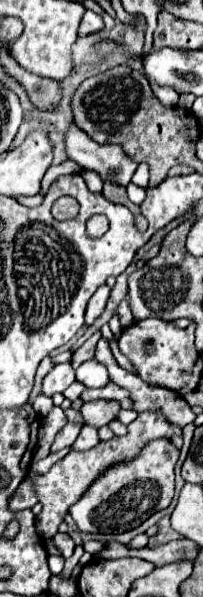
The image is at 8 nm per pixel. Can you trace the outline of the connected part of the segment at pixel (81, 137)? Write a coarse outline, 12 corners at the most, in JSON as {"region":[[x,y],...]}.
{"region":[[75,122],[65,132],[67,156],[103,180],[127,186],[137,164],[121,146],[97,144]]}

